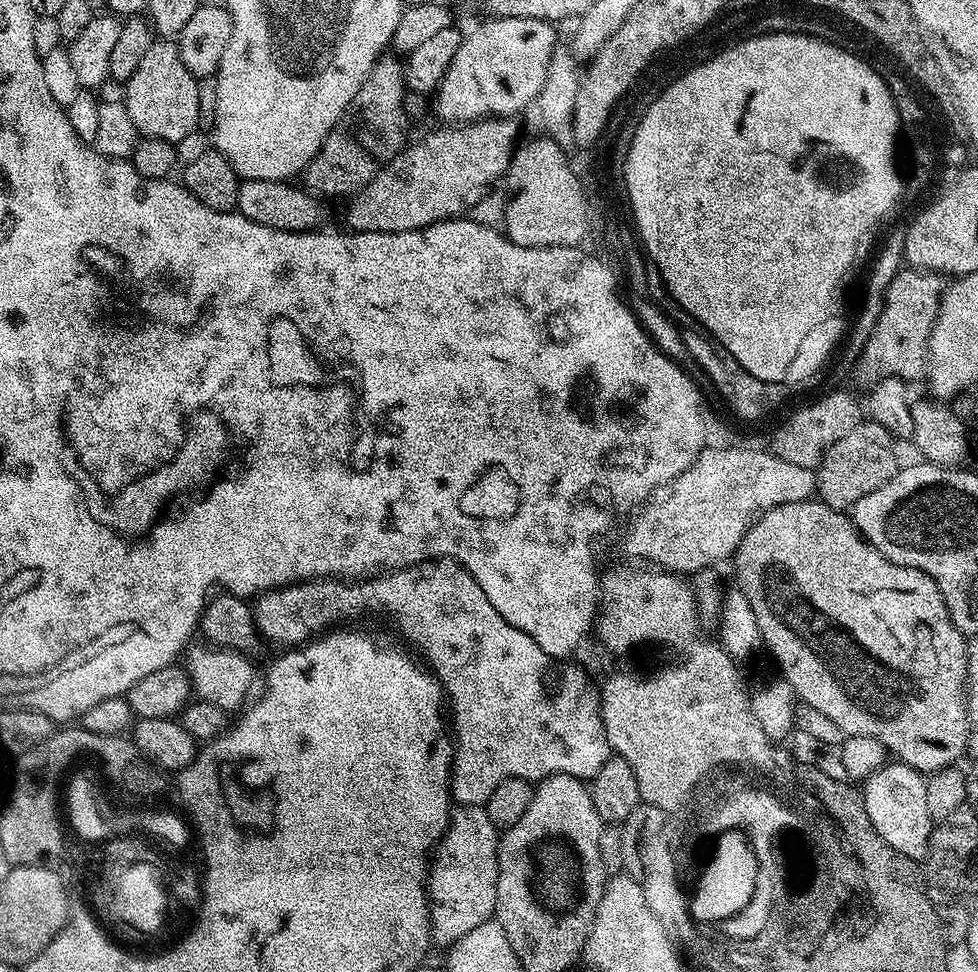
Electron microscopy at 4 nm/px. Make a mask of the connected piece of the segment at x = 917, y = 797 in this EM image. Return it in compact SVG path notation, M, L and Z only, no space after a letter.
M899 762L885 763L873 776L863 781L862 791L866 814L870 814L870 822L874 822L874 830L898 854L906 854L906 858L920 862L928 855L928 839L932 837L934 821L926 810L925 777L915 772L909 764Z

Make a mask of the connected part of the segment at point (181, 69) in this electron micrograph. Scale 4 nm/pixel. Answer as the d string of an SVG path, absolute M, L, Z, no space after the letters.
M153 39L150 50L146 50L142 62L138 62L138 70L130 74L123 88L122 102L126 110L130 110L130 118L134 118L134 126L141 137L153 136L179 145L180 140L186 139L196 127L201 127L198 110L200 85L197 77L186 70L179 47L171 39Z

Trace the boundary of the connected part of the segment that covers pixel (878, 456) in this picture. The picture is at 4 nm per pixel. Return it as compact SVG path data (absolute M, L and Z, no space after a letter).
M865 419L846 438L838 438L830 450L820 460L815 469L816 491L815 495L832 508L841 510L851 509L858 502L858 498L866 498L866 494L874 494L890 478L894 478L898 471L896 464L897 441L882 426L872 420Z

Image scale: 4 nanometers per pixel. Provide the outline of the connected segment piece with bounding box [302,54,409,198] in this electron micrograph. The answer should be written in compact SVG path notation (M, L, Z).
M392 54L377 59L352 105L332 127L316 157L304 167L303 187L321 198L348 198L367 186L381 168L406 147L409 137L407 138L408 116L404 113L404 96L406 97L406 85L403 63Z

